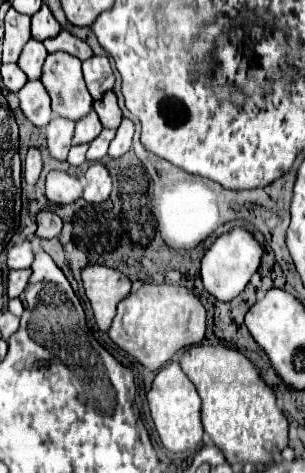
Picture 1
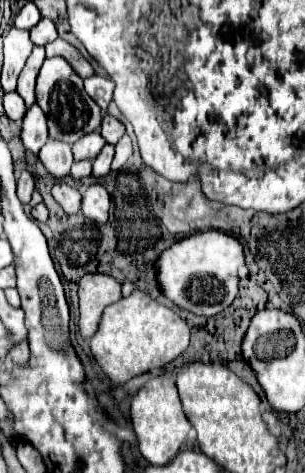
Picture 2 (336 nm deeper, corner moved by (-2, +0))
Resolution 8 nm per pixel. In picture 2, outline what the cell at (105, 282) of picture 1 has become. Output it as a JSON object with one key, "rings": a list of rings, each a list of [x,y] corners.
{"rings":[[[85,274],[79,280],[79,332],[89,340],[97,328],[103,308],[121,298],[121,284],[105,274]]]}

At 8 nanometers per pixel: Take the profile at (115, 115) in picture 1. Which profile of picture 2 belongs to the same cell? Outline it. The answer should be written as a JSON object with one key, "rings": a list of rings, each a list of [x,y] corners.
{"rings":[[[105,114],[103,116],[103,124],[101,124],[101,136],[105,138],[105,142],[107,144],[117,144],[119,142],[119,138],[125,134],[125,126],[117,120],[117,118],[113,118],[113,116],[109,116],[109,114]]]}

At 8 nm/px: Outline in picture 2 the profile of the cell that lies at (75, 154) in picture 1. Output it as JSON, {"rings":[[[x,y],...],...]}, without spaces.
{"rings":[[[89,160],[75,162],[75,164],[73,164],[73,168],[71,168],[71,176],[73,176],[75,180],[81,180],[81,178],[91,176],[91,162],[89,162]]]}

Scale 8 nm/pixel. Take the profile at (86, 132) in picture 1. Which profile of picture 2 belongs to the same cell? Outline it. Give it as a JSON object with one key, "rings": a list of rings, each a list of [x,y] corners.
{"rings":[[[91,132],[73,144],[73,156],[75,160],[93,160],[103,146],[105,146],[103,136],[99,132]]]}

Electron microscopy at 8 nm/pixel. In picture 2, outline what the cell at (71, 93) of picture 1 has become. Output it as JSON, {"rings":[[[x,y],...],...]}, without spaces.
{"rings":[[[47,58],[37,76],[37,104],[47,116],[49,138],[65,140],[67,144],[75,144],[81,136],[97,130],[103,120],[103,110],[87,96],[83,90],[83,80],[73,72],[73,68],[65,62],[65,58]]]}

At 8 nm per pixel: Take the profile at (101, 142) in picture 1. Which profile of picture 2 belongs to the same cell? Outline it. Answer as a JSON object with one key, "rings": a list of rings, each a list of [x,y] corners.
{"rings":[[[107,144],[101,150],[101,154],[93,160],[93,176],[95,178],[101,178],[101,176],[107,176],[109,174],[109,166],[111,166],[111,160],[113,160],[113,152],[115,152],[115,148]]]}

